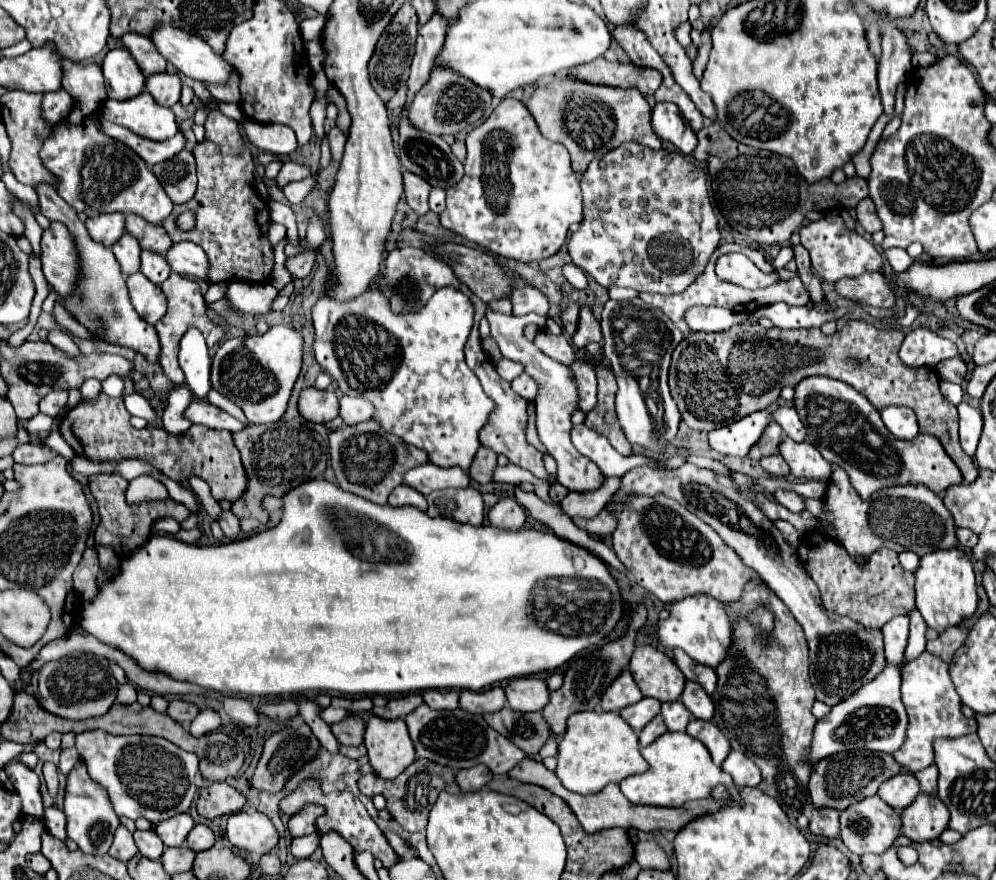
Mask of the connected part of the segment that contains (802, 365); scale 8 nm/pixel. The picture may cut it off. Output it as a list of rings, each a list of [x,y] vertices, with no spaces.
[[[849,319],[843,329],[835,331],[833,335],[825,335],[821,329],[759,329],[759,325],[743,323],[729,331],[721,333],[691,333],[685,337],[677,349],[673,351],[671,369],[669,369],[669,387],[673,401],[681,409],[681,419],[695,431],[713,431],[721,429],[721,425],[729,425],[733,421],[739,421],[741,417],[767,409],[771,403],[777,401],[779,391],[783,385],[795,387],[801,379],[811,375],[825,375],[831,379],[839,379],[851,387],[855,387],[861,395],[869,399],[869,403],[875,409],[885,409],[889,405],[905,405],[915,411],[921,433],[935,435],[941,445],[945,447],[947,455],[955,461],[959,471],[963,473],[965,483],[973,483],[977,479],[977,467],[973,463],[973,457],[969,457],[961,445],[957,435],[957,407],[947,403],[939,393],[939,375],[933,367],[909,367],[901,363],[899,359],[899,347],[905,333],[901,329],[877,329],[875,325],[861,321],[861,319]]]

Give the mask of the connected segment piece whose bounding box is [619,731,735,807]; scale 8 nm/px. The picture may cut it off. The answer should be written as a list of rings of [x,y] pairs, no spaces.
[[[667,731],[657,741],[643,747],[641,753],[643,753],[645,761],[649,763],[649,769],[641,775],[625,777],[619,783],[623,795],[631,803],[657,805],[657,807],[681,807],[687,801],[709,797],[711,789],[719,783],[727,785],[731,791],[735,789],[731,777],[721,767],[713,765],[705,745],[701,745],[701,741],[689,737],[687,733]]]

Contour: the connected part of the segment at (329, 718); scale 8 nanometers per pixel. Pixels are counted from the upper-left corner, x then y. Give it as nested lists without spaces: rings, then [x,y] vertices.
[[[327,707],[327,709],[323,709],[323,711],[321,711],[321,717],[323,717],[329,725],[333,725],[333,723],[341,721],[345,715],[347,715],[347,711],[345,711],[345,709],[335,709],[335,707]]]

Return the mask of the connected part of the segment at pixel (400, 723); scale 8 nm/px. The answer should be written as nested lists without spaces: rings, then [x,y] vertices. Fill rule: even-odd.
[[[371,715],[365,731],[365,747],[373,771],[383,779],[393,779],[415,761],[413,741],[403,719],[385,721]]]

